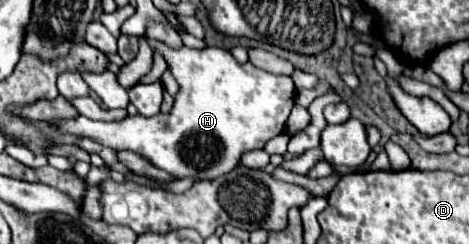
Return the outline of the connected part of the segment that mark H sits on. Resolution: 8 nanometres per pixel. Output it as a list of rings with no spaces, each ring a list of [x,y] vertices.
[[[147,38],[147,42],[163,52],[179,84],[169,114],[151,118],[135,114],[119,122],[99,122],[77,116],[71,120],[51,120],[51,124],[57,126],[61,134],[91,138],[113,150],[131,150],[175,180],[195,178],[197,182],[225,176],[241,164],[241,154],[261,150],[271,138],[283,134],[295,104],[295,84],[289,76],[275,76],[251,62],[239,64],[233,54],[223,48],[191,50],[183,46],[173,50],[159,40]]]

